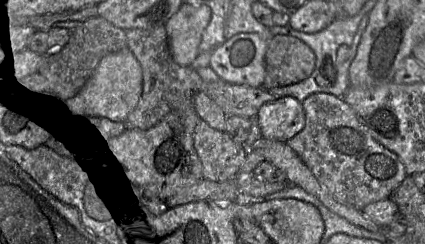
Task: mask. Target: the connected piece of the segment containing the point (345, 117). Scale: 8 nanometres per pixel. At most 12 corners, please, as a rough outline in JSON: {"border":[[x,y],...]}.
{"border":[[342,97],[302,101],[286,141],[340,203],[363,210],[406,177]]}

